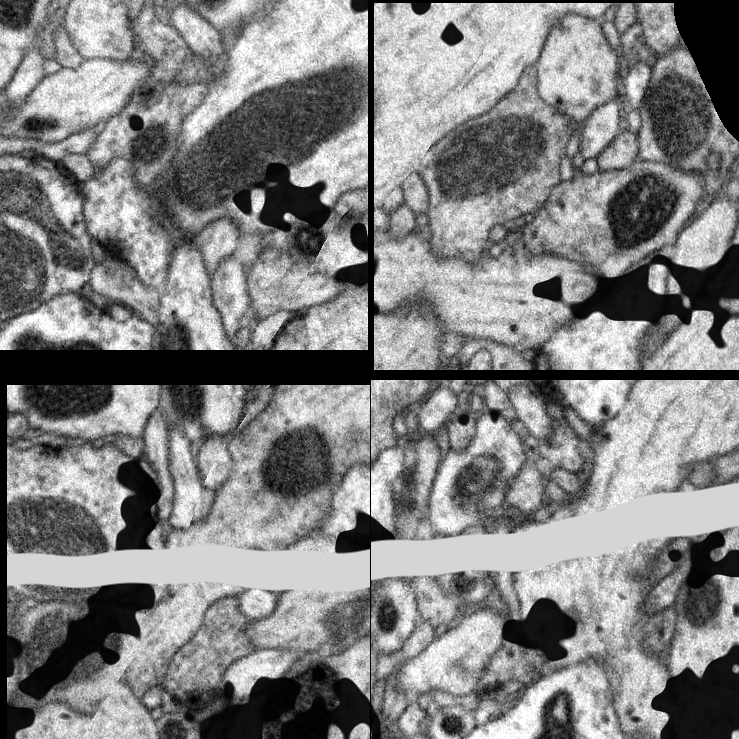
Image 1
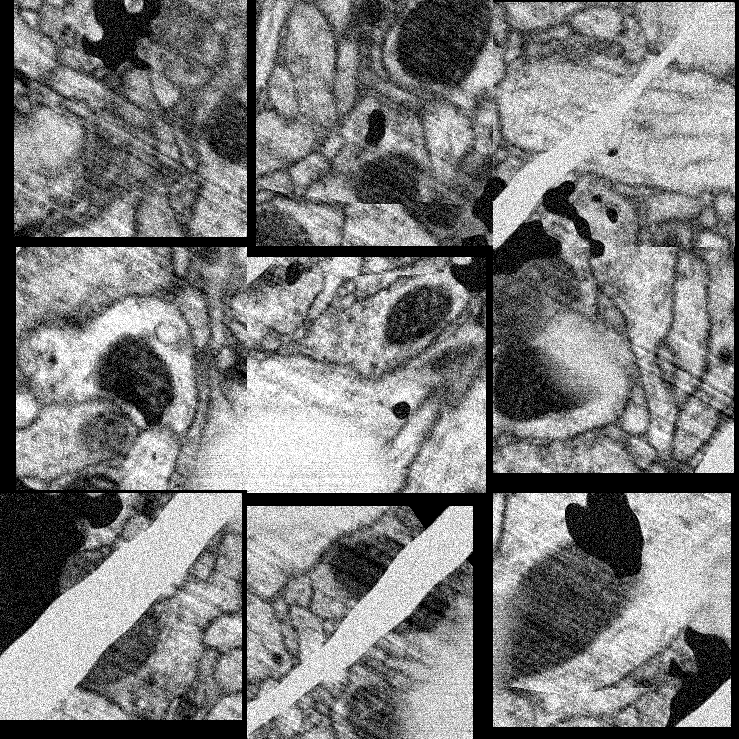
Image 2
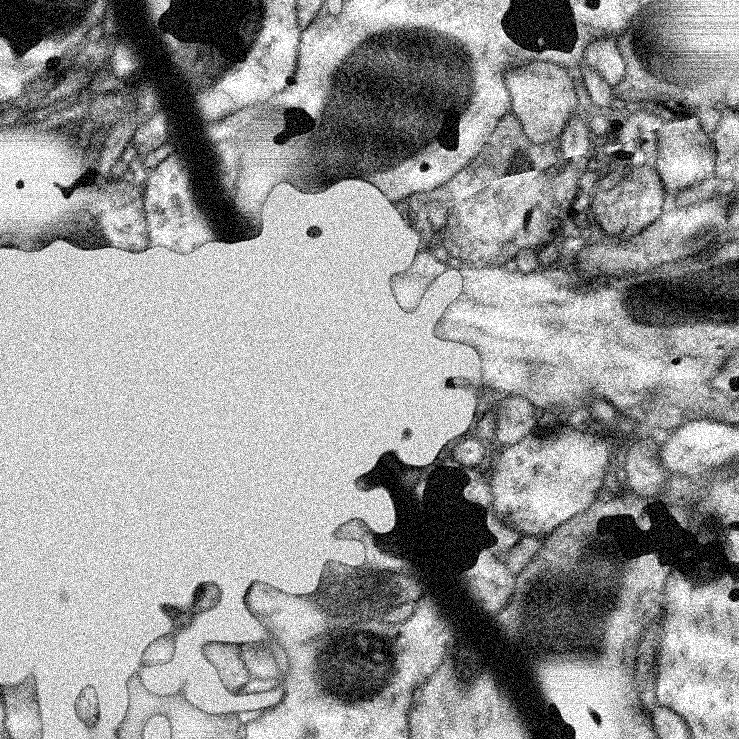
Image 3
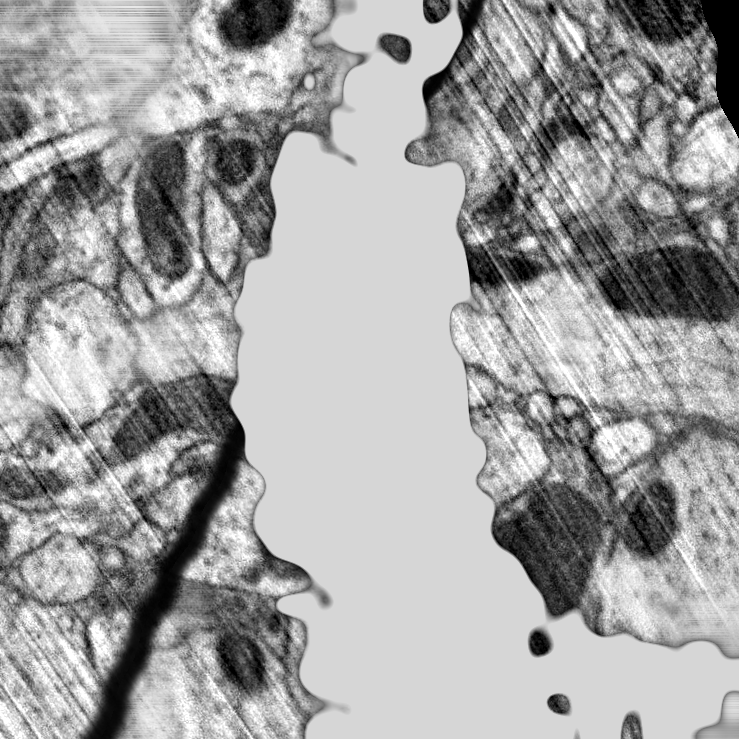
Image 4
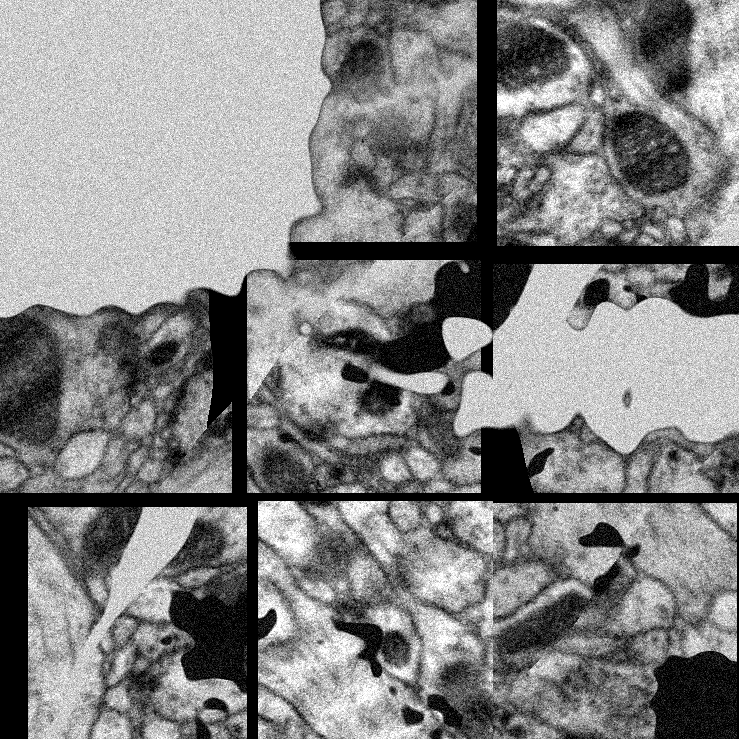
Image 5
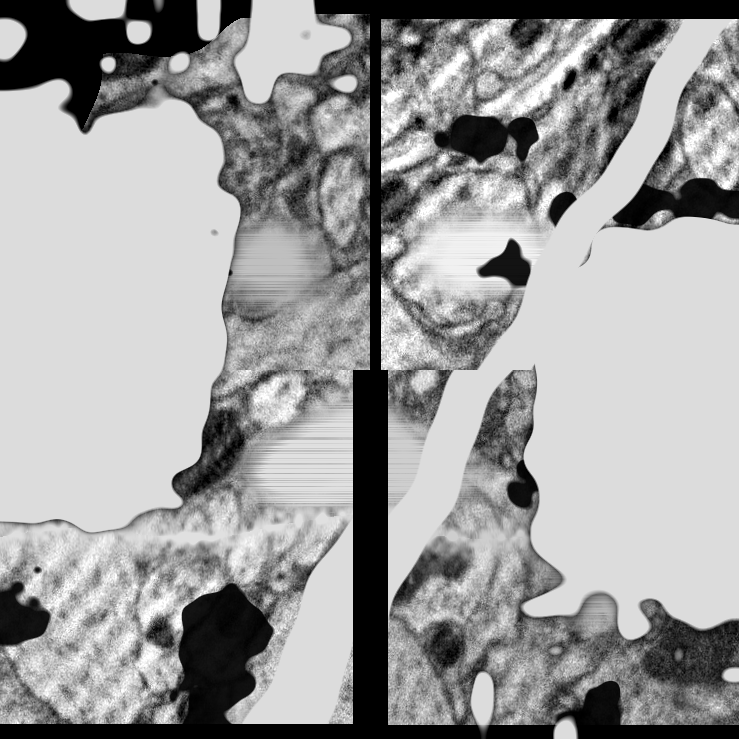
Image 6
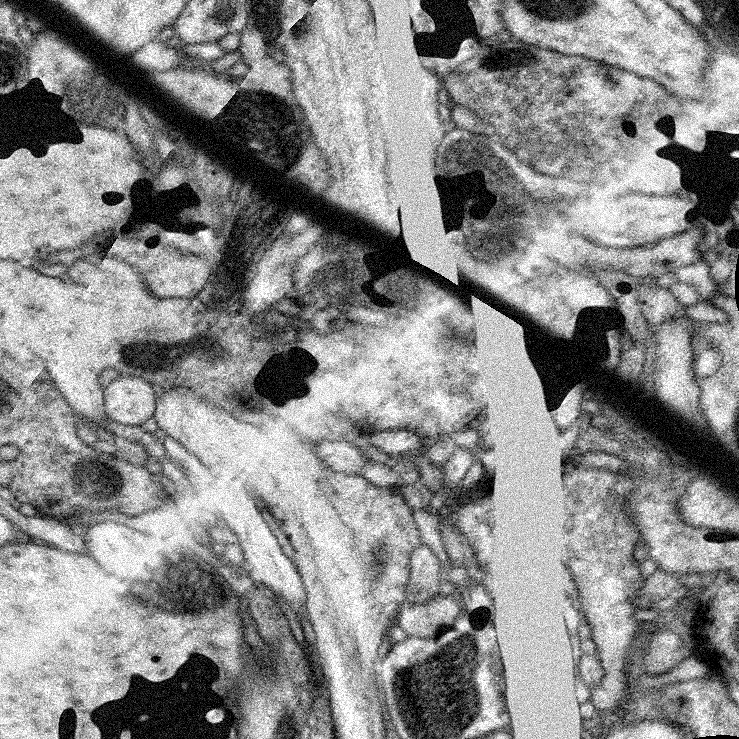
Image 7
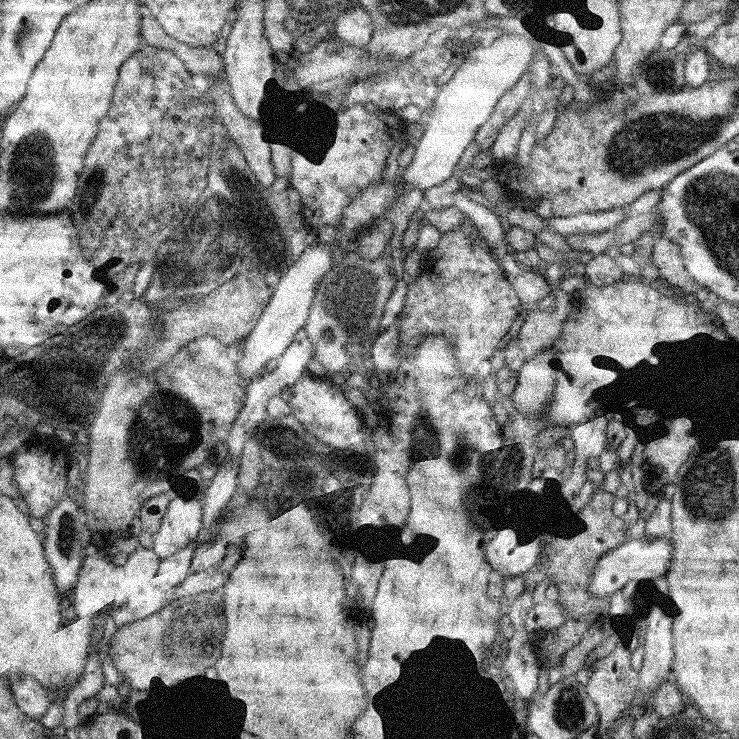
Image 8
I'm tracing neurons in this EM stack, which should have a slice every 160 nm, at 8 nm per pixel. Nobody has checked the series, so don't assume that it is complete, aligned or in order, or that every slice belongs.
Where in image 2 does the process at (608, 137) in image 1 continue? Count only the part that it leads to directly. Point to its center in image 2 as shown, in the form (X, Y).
(289, 720)

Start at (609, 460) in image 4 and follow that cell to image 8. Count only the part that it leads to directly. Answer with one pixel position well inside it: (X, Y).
(644, 561)

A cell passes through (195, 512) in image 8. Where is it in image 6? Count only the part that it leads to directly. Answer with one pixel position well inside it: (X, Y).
(224, 508)

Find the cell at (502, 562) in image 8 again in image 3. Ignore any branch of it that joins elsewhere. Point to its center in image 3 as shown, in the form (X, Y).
(485, 586)

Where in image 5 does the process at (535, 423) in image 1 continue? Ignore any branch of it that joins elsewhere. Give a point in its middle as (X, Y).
(112, 730)

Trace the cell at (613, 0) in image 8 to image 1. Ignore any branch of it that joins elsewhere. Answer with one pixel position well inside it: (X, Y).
(577, 70)

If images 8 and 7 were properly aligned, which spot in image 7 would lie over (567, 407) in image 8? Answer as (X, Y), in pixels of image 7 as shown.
(278, 491)

